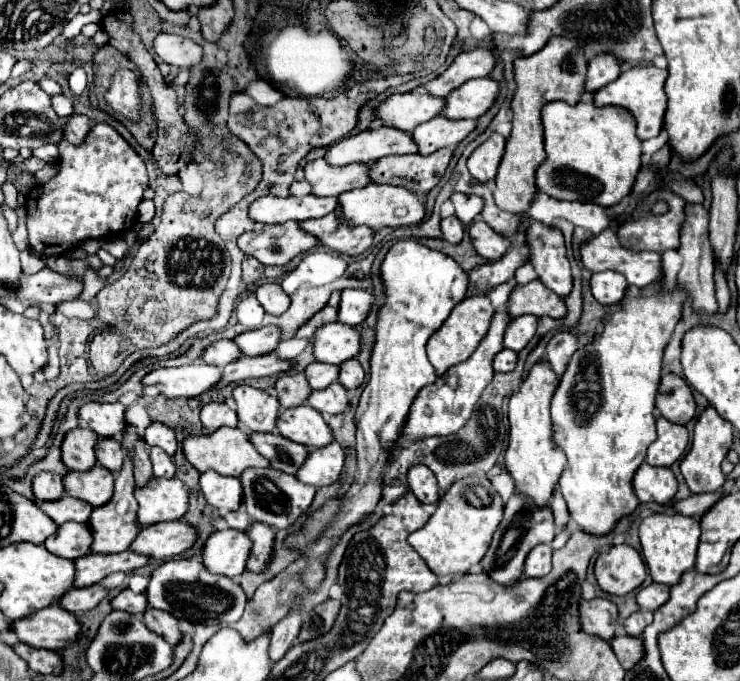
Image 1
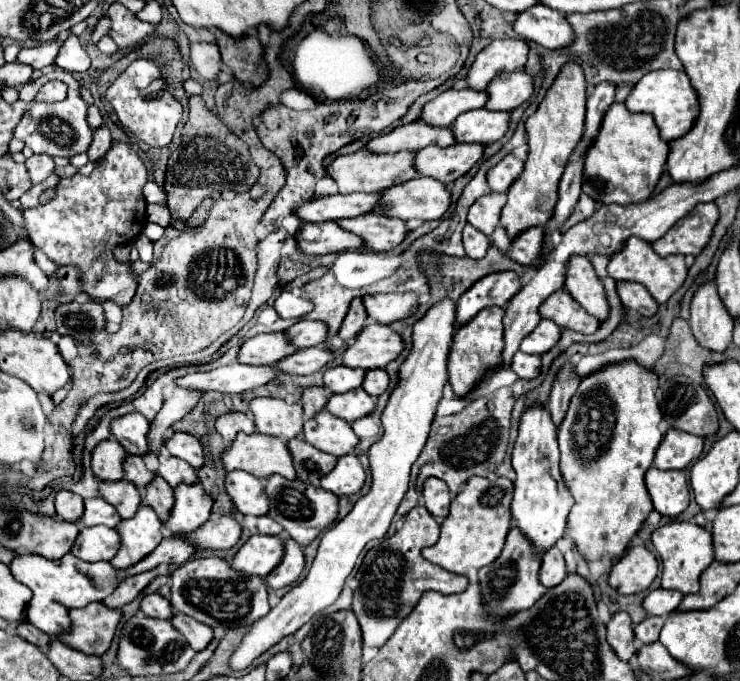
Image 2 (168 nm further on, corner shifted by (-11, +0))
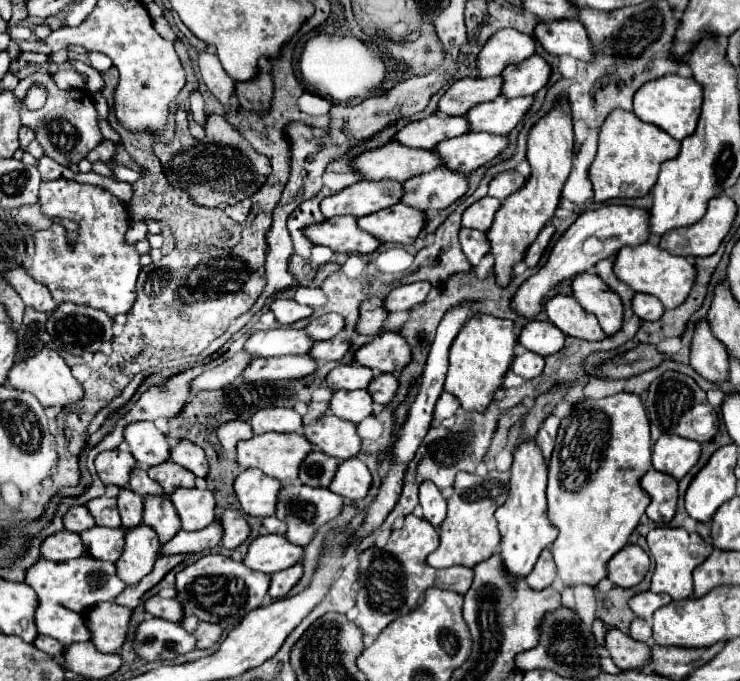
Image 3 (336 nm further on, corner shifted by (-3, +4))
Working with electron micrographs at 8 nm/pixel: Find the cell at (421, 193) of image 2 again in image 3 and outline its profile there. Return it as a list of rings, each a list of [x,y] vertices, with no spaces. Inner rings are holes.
[[[445,168],[413,176],[403,182],[401,204],[417,210],[443,210],[467,192],[467,178]]]

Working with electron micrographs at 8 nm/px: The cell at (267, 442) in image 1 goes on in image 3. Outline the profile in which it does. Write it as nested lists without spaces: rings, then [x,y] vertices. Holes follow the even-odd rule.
[[[313,450],[305,456],[303,464],[299,466],[299,480],[307,486],[319,486],[319,488],[327,488],[333,474],[337,470],[337,460]]]

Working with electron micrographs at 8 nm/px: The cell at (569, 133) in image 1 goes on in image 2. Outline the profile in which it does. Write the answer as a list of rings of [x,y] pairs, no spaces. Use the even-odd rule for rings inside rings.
[[[615,102],[603,118],[597,140],[583,158],[583,192],[601,204],[643,202],[657,186],[665,170],[667,156],[669,144],[661,138],[651,114],[633,114],[625,104]]]

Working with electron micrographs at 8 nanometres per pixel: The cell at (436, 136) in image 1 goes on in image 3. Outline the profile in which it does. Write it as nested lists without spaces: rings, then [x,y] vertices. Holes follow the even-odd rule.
[[[499,96],[491,102],[483,102],[479,106],[473,106],[465,118],[469,122],[469,132],[489,132],[489,134],[509,134],[515,124],[521,120],[521,116],[531,106],[533,98],[505,98]]]

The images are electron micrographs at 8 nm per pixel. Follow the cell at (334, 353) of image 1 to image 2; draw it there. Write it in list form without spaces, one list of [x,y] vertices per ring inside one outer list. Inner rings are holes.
[[[367,324],[353,344],[343,352],[343,364],[349,368],[385,368],[403,352],[403,338],[389,326]]]

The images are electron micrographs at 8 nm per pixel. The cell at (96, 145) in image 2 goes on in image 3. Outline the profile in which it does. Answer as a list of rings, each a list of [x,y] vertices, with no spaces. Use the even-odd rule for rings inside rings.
[[[103,140],[99,142],[89,154],[87,154],[87,160],[89,162],[95,162],[95,160],[101,160],[101,162],[107,162],[109,158],[113,158],[115,154],[115,144],[111,140]]]

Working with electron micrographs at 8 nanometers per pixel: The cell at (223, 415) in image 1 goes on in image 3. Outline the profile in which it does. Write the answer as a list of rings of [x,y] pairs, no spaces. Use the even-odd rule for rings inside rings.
[[[229,420],[217,428],[217,438],[229,454],[235,454],[235,446],[239,440],[245,440],[251,436],[253,436],[253,430],[249,422],[243,422],[243,420]]]

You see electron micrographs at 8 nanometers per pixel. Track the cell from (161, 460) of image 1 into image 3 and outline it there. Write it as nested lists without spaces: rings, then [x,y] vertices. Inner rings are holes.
[[[171,460],[151,466],[149,476],[155,482],[159,482],[167,494],[171,494],[171,490],[175,490],[175,488],[193,488],[195,486],[195,474],[191,474],[187,468],[175,464]]]

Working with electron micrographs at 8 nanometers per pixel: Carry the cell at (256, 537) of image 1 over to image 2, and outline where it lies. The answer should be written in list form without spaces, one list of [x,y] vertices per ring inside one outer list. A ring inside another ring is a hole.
[[[285,540],[285,556],[281,560],[281,564],[267,576],[267,584],[273,590],[291,586],[299,580],[301,572],[305,568],[305,558],[303,558],[303,550],[299,544],[295,544],[293,540]]]

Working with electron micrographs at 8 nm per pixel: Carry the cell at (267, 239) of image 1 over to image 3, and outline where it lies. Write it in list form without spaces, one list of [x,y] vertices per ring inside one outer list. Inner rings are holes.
[[[335,216],[317,224],[311,224],[303,230],[303,234],[313,242],[331,248],[333,252],[357,252],[357,254],[369,254],[373,252],[381,242],[361,230],[351,216]]]

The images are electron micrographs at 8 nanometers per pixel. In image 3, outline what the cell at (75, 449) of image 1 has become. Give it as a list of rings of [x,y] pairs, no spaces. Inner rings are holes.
[[[107,450],[95,458],[95,468],[103,484],[115,484],[123,488],[129,482],[131,468],[135,468],[135,458],[131,458],[129,452]]]

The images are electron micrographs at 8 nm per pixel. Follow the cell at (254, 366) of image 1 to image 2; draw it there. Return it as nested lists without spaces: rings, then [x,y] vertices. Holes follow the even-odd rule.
[[[303,348],[293,356],[283,358],[283,362],[277,362],[275,368],[287,374],[313,374],[319,368],[331,364],[335,360],[335,354],[327,348]]]

